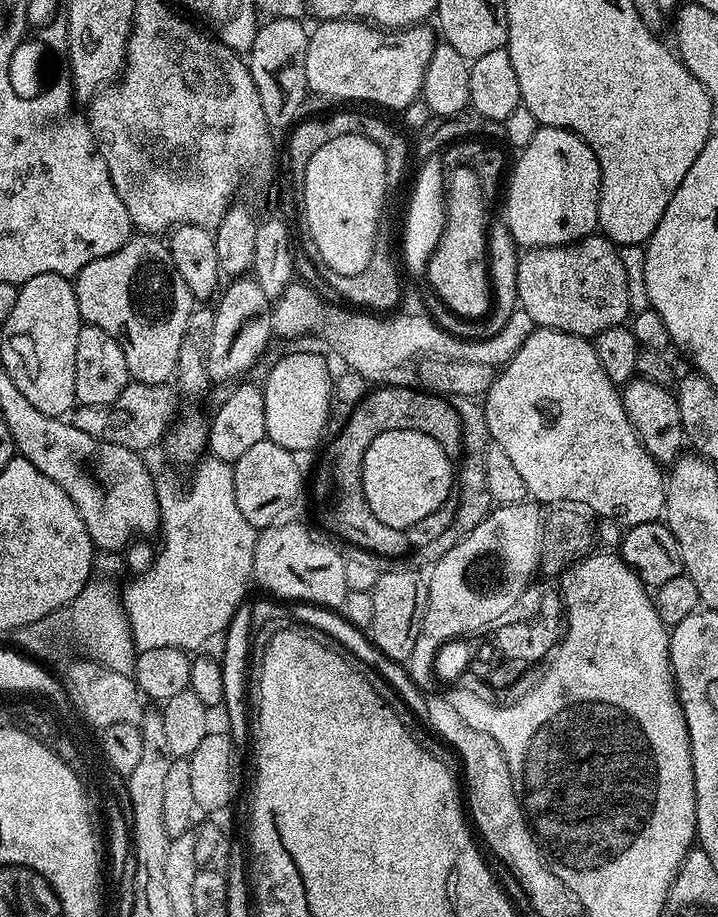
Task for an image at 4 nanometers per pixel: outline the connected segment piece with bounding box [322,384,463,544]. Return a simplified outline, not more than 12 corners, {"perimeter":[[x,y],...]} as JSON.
{"perimeter":[[376,386],[327,441],[341,494],[328,522],[356,540],[358,470],[390,424],[430,434],[450,458],[462,418],[447,395]]}

